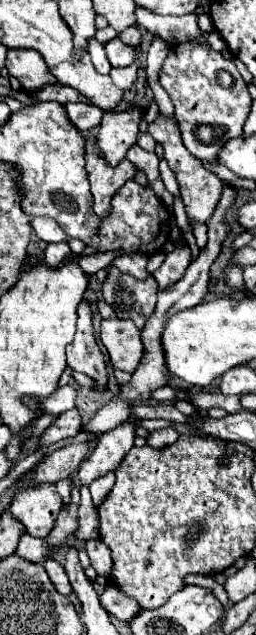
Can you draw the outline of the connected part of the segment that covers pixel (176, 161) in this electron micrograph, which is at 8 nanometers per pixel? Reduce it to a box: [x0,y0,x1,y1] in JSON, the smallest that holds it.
[147,118,223,228]

